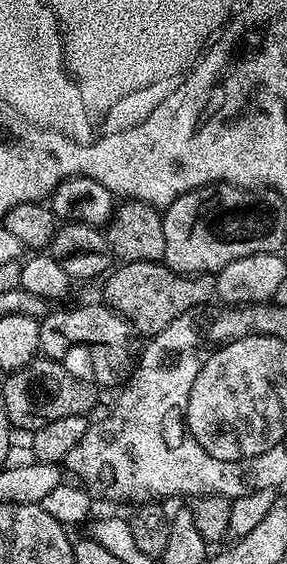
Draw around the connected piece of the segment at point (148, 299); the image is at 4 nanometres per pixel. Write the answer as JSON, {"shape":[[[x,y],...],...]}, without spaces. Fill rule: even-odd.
{"shape":[[[159,260],[121,263],[111,269],[104,282],[103,303],[123,316],[144,338],[158,335],[184,311],[207,305],[216,296],[215,275],[181,274]]]}

